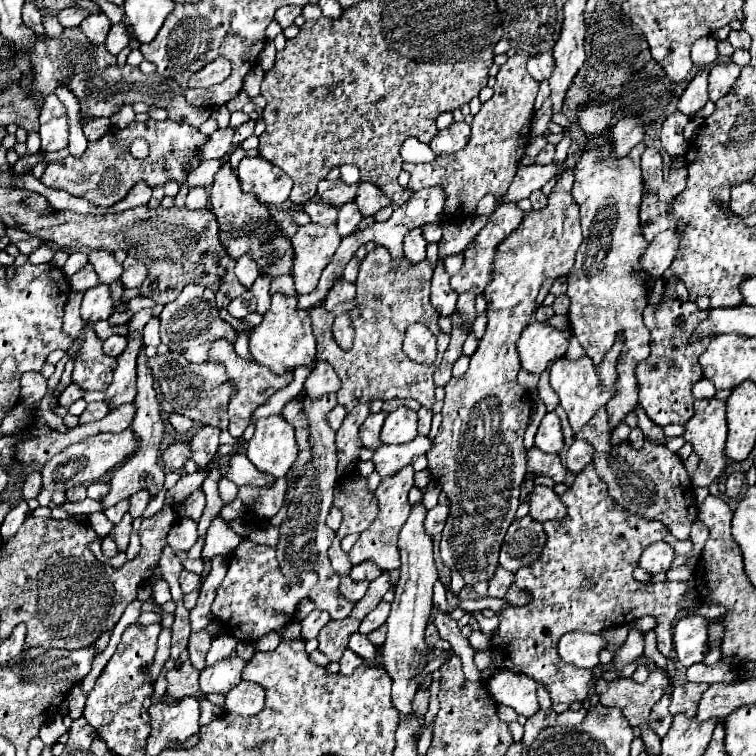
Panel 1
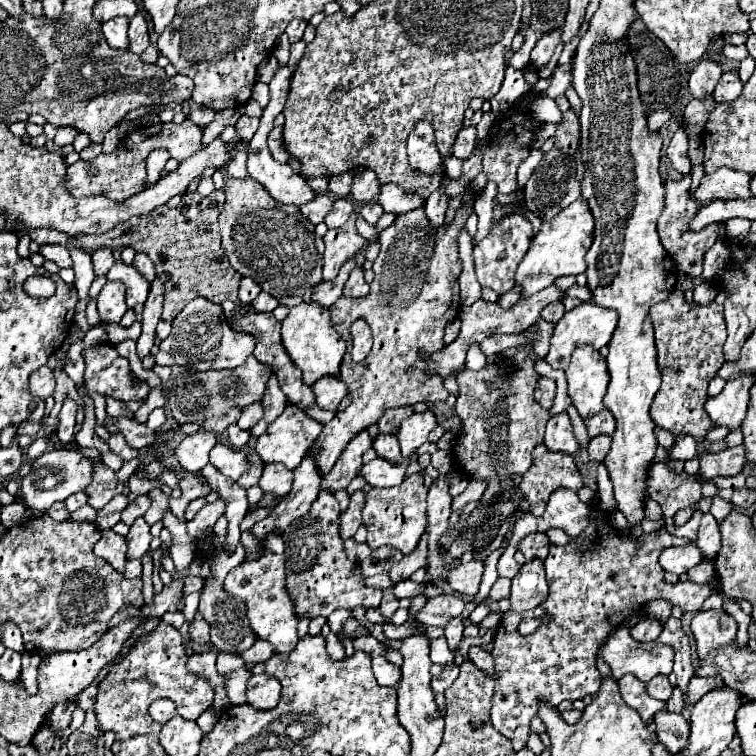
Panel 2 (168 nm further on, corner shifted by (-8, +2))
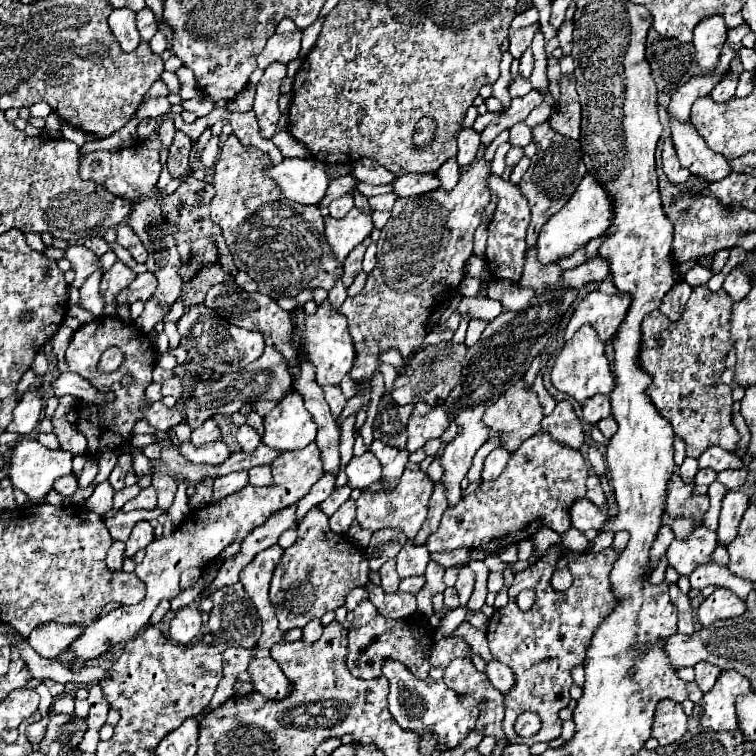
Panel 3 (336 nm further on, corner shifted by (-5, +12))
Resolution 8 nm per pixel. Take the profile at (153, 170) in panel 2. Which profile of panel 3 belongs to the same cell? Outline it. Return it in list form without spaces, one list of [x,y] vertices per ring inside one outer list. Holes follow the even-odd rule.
[[[165,122],[165,124],[159,128],[159,138],[161,138],[161,144],[163,144],[165,148],[169,148],[169,146],[171,146],[173,136],[175,136],[175,126],[173,126],[173,122]]]

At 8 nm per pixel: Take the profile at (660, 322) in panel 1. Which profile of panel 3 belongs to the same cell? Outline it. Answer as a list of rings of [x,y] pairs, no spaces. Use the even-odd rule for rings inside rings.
[[[707,286],[693,288],[685,310],[677,322],[671,322],[661,310],[653,310],[643,320],[643,348],[641,348],[641,366],[653,376],[647,394],[659,414],[671,422],[675,434],[687,444],[687,454],[699,458],[701,452],[709,446],[721,446],[733,450],[739,434],[731,422],[731,386],[717,386],[717,378],[723,372],[723,358],[733,348],[729,338],[729,316],[731,316],[731,298],[725,290],[711,292]]]

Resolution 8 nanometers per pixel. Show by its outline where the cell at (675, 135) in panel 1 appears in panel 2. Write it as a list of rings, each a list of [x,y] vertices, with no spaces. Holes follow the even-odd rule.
[[[678,128],[678,132],[670,140],[670,146],[668,146],[666,154],[668,154],[668,160],[672,162],[674,170],[680,172],[682,176],[688,176],[690,174],[690,158],[686,154],[686,150],[688,150],[686,132],[682,128]]]

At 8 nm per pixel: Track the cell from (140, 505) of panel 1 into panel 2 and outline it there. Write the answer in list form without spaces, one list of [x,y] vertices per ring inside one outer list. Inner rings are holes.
[[[160,488],[150,490],[150,492],[148,492],[148,496],[152,498],[152,506],[150,506],[150,510],[146,512],[144,520],[152,526],[152,524],[156,524],[156,522],[160,522],[160,520],[164,518],[166,510],[170,508],[170,502],[168,502],[168,496],[166,496]]]

